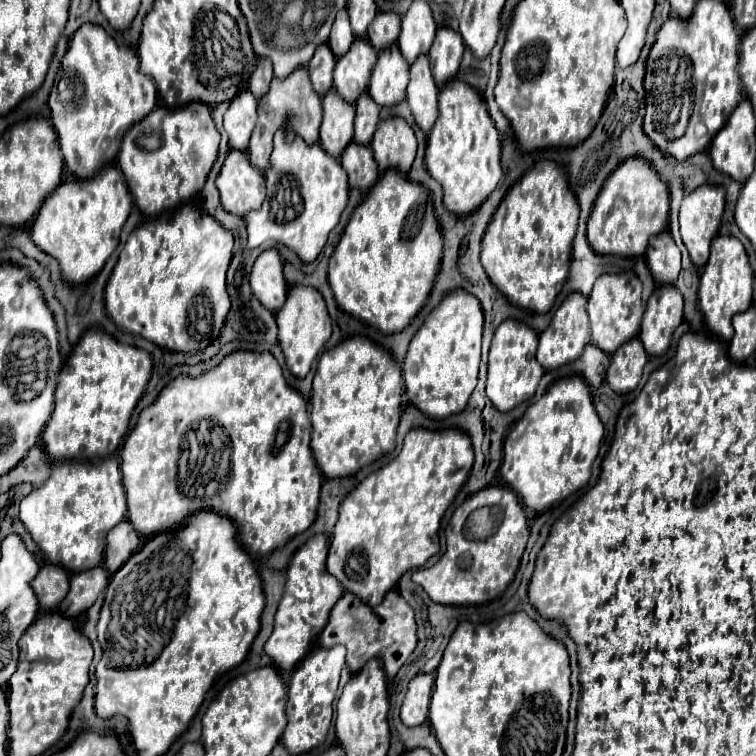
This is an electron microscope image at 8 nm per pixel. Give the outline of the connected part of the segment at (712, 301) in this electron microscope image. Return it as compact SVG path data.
M717 235L711 241L711 255L701 271L701 283L699 283L699 307L703 311L707 327L723 337L733 337L733 325L731 319L735 313L745 311L753 303L753 269L749 265L749 257L745 253L745 247L731 235Z

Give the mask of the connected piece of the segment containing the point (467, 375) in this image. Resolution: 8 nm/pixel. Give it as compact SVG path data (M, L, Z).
M455 291L447 293L441 303L427 315L425 323L413 335L403 363L403 379L409 401L427 417L445 419L465 409L479 375L481 363L483 311L477 297Z

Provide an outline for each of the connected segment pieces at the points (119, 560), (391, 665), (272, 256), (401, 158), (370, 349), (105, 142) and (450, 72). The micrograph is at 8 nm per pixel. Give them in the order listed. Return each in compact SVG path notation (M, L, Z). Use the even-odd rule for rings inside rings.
M121 521L107 535L103 565L111 573L115 573L139 549L139 543L141 543L141 539L139 539L139 533L133 529L133 525L129 521Z
M389 591L381 605L369 607L353 593L345 593L335 609L331 609L331 617L321 633L321 645L345 645L347 647L347 667L351 673L357 673L369 659L381 657L385 659L385 673L387 677L395 677L399 667L405 663L405 659L413 653L417 645L417 625L415 625L415 613L407 605L407 601L397 593Z
M267 249L257 257L251 271L251 291L273 313L285 303L287 283L283 279L283 261L277 249Z
M389 117L377 125L371 141L379 169L397 169L407 173L417 151L417 141L411 125L403 117Z
M353 335L321 355L311 389L311 451L325 477L335 479L353 475L363 465L369 465L395 449L395 429L401 417L401 383L401 367L393 361L391 353L367 337Z
M81 25L69 43L69 49L61 61L61 71L57 71L57 79L49 97L51 123L59 135L59 145L69 173L73 173L79 179L87 179L93 177L107 163L115 161L125 131L135 121L141 121L145 115L149 115L155 109L155 103L155 81L139 73L139 61L135 51L131 51L127 45L117 45L115 39L107 35L107 31L99 25Z
M443 27L437 29L435 41L429 51L429 59L431 59L431 73L439 87L457 75L463 49L465 45L459 33L455 33L453 29L443 29Z

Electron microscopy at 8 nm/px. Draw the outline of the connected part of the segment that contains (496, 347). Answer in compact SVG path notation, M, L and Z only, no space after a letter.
M505 319L493 337L489 351L489 373L487 373L487 397L499 411L511 411L519 403L531 399L545 373L545 369L535 361L537 333L521 321Z

